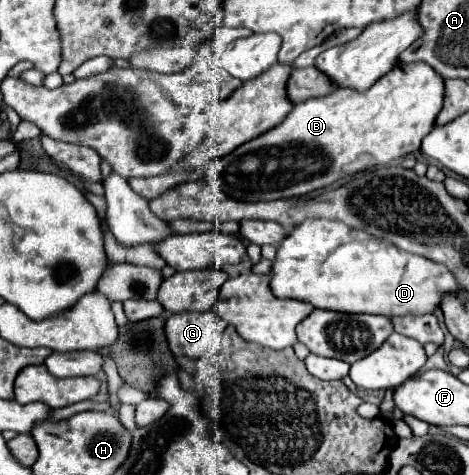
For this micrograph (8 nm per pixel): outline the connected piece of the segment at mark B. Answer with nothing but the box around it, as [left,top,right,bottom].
[202,63,444,201]

